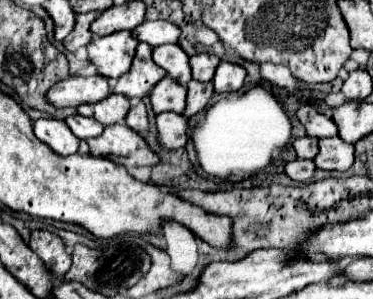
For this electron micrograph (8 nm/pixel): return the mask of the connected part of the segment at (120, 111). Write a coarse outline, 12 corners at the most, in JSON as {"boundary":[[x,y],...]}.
{"boundary":[[109,95],[95,105],[79,105],[79,115],[103,125],[123,123],[129,101]]}

